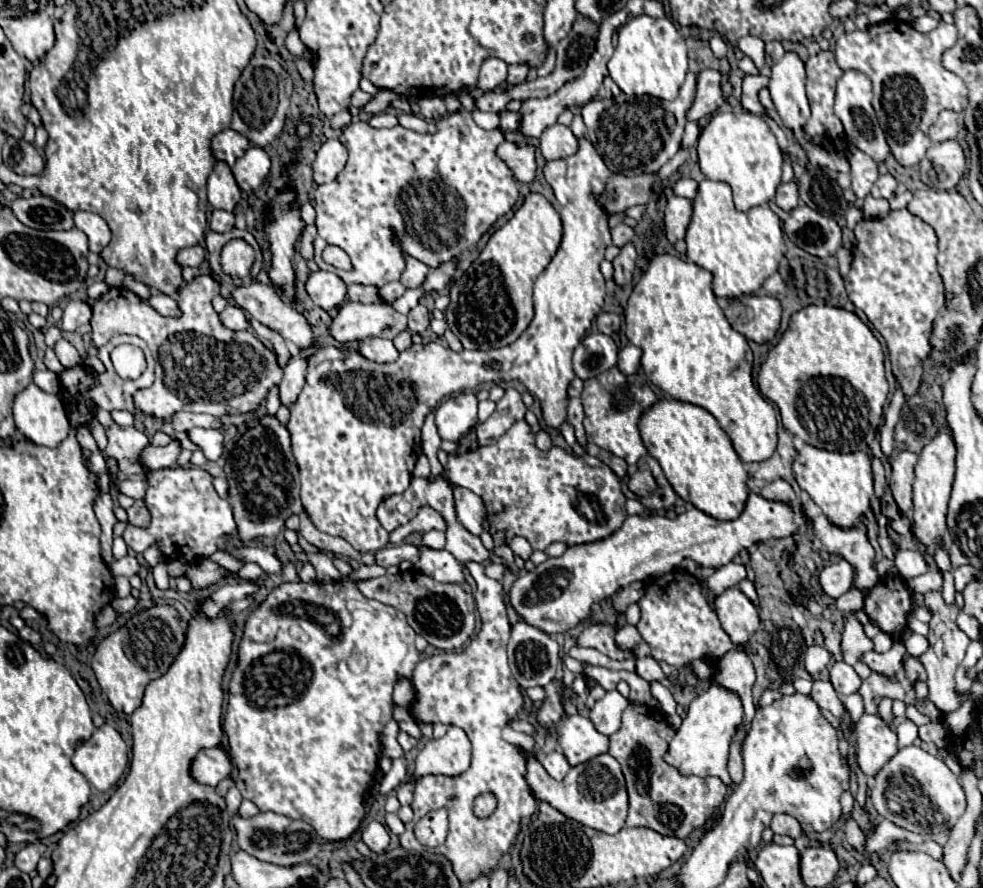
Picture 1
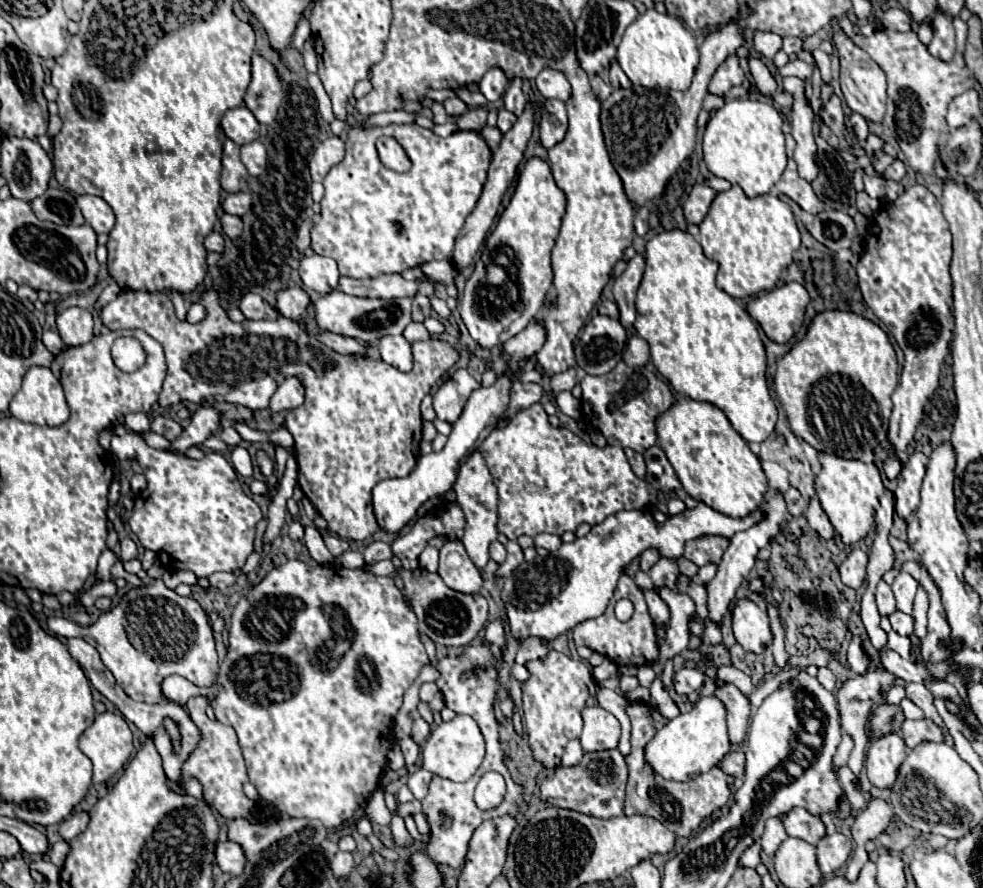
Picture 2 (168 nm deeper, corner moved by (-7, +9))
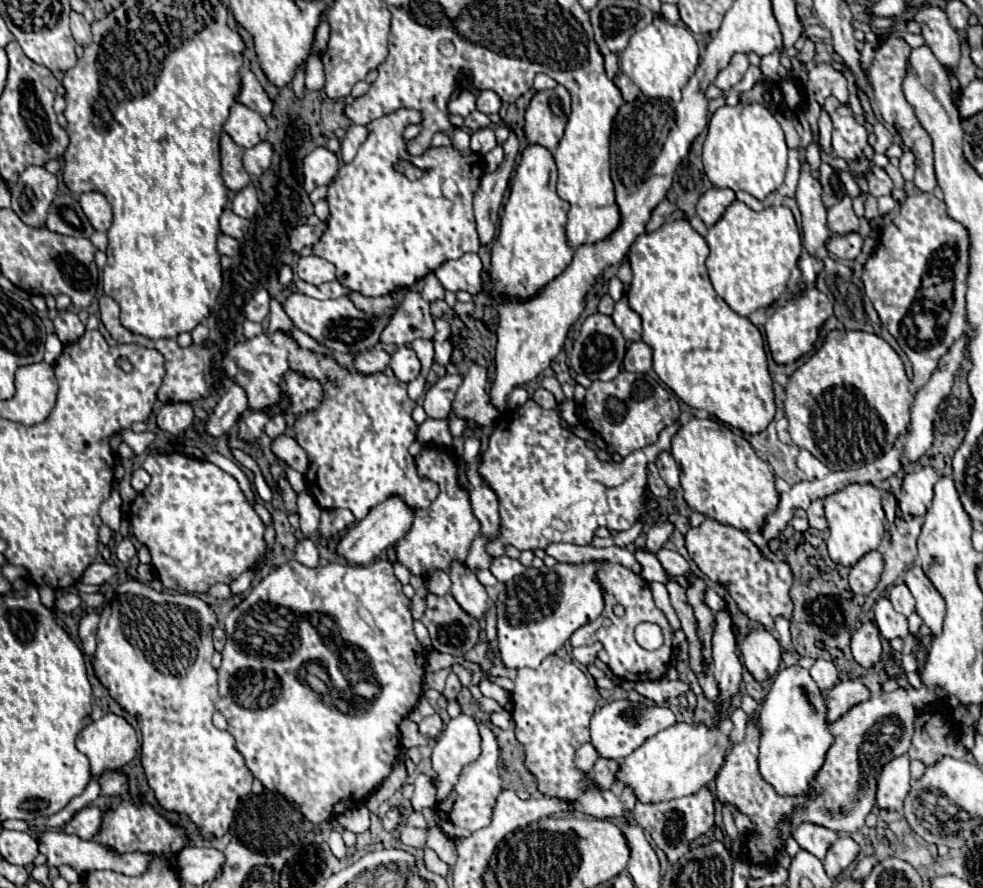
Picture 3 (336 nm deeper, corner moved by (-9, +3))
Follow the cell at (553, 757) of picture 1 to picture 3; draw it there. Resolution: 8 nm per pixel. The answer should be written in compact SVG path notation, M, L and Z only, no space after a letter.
M591 743L583 745L583 747L577 749L577 753L575 753L575 765L577 765L581 771L591 771L597 759L599 759L597 749L595 749Z

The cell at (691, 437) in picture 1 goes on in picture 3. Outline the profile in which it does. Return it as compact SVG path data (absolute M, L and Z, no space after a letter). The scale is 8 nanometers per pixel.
M691 419L681 425L671 441L671 455L681 467L681 487L687 505L723 525L739 531L757 533L765 515L777 509L779 493L775 489L775 475L741 435L731 433L713 419Z

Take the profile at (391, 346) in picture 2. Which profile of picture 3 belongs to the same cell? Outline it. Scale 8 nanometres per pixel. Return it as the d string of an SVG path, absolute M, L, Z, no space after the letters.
M399 347L393 355L391 355L391 365L389 365L395 373L395 377L403 383L413 381L419 373L421 373L421 363L415 355L413 349L409 347Z

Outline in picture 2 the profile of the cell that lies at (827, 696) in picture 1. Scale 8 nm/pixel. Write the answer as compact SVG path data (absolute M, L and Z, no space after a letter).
M821 667L821 669L819 669L819 673L817 673L817 681L819 681L827 691L835 691L837 677L835 677L827 667Z

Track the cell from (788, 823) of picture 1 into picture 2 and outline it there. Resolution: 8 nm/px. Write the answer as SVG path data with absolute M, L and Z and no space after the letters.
M795 807L791 809L783 819L785 831L791 837L799 837L811 845L817 845L817 841L825 835L825 825L819 817L811 815L807 809Z

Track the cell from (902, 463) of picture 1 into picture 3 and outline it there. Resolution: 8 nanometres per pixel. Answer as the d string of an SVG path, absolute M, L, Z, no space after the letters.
M923 467L917 473L909 473L901 487L899 507L903 513L909 515L925 515L927 505L933 499L933 487L937 483L939 475L931 467Z

